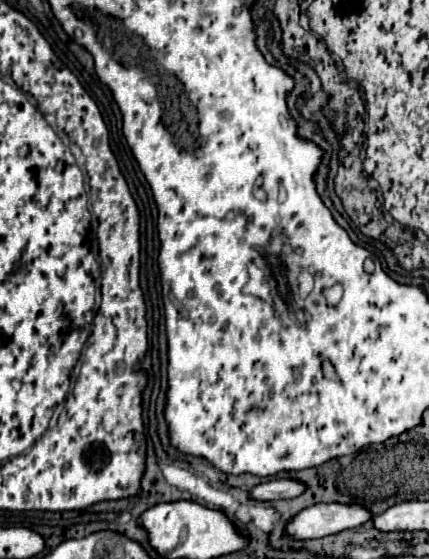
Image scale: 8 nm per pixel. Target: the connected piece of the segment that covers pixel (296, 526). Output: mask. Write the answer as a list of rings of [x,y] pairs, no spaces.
[[[338,502],[316,504],[296,514],[288,522],[286,534],[292,536],[294,540],[322,538],[348,528],[358,528],[368,520],[372,520],[372,512],[364,510],[364,506],[338,504]]]

